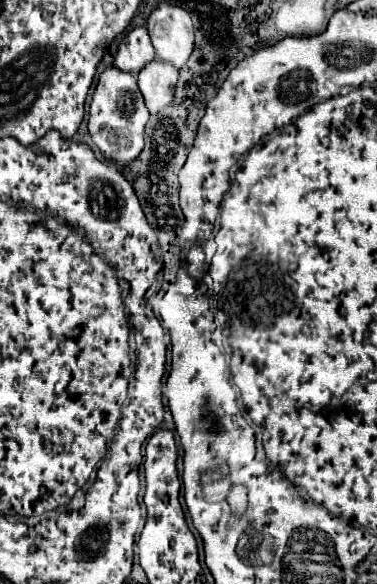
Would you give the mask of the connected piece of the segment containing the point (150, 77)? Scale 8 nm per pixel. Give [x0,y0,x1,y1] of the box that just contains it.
[137,60,179,114]

